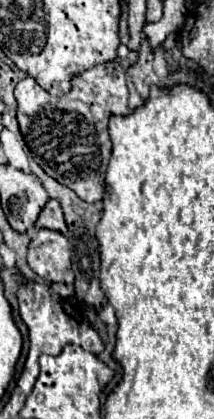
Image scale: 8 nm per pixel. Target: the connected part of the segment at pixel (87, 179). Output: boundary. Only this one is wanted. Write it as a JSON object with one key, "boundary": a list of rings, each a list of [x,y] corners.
{"boundary":[[[112,60],[94,66],[74,78],[72,92],[62,98],[50,96],[34,78],[24,78],[16,86],[18,122],[32,158],[60,184],[74,190],[84,202],[100,202],[104,196],[104,174],[110,160],[110,114],[128,114],[128,88],[124,68]]]}

